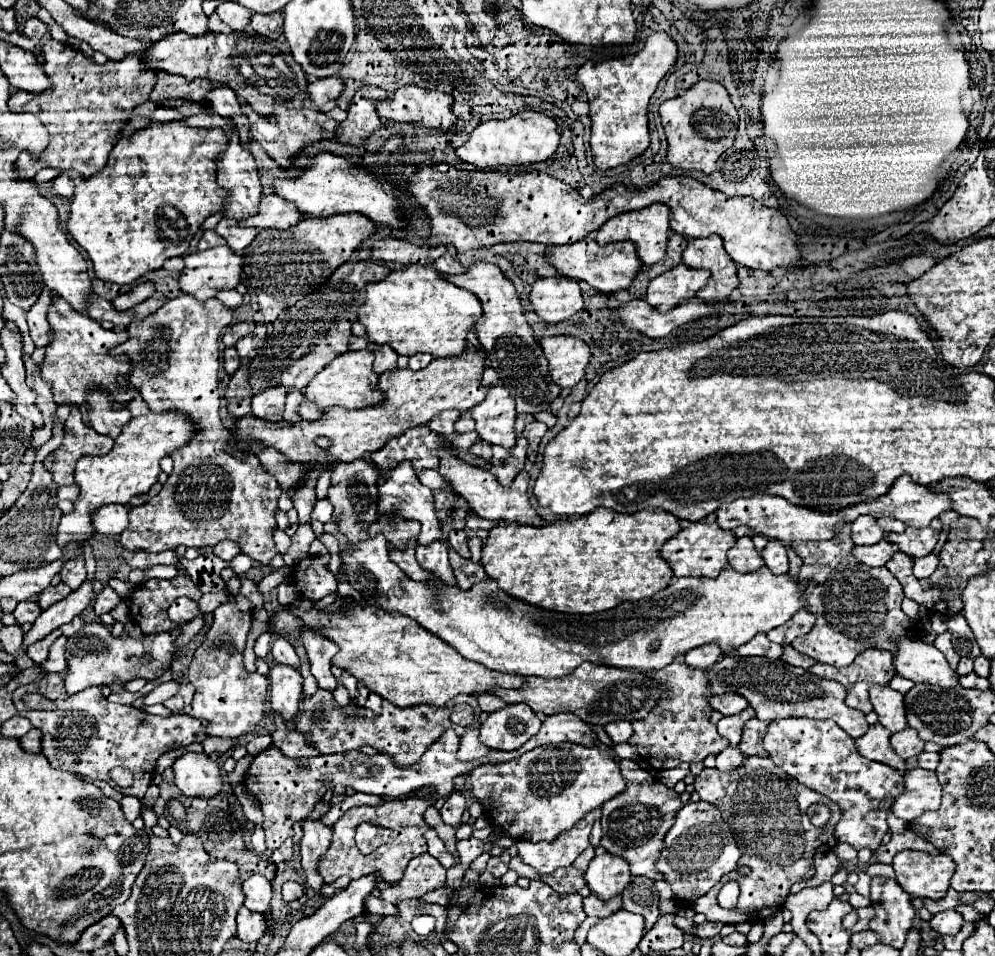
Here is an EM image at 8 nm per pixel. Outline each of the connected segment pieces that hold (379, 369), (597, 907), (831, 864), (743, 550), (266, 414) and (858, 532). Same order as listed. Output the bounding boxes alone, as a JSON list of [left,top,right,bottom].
[[373,347,397,375],[583,893,621,919],[791,851,841,893],[727,537,765,573],[251,387,285,421],[853,515,885,545]]

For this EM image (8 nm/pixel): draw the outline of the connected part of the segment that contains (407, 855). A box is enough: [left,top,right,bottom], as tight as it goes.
[319,797,435,885]

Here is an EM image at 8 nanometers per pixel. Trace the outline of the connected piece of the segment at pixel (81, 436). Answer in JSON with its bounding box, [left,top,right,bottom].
[53,413,113,485]

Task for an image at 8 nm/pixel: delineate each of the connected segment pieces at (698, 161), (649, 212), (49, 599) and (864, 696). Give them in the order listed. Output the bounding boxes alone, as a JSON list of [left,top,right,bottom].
[[659,81,737,175],[597,203,669,267],[39,583,71,611],[811,648,896,713]]

